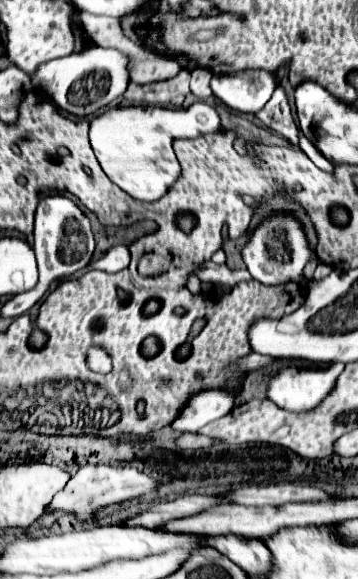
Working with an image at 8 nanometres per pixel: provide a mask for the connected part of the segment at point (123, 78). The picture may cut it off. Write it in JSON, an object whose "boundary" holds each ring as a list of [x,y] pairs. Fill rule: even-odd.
{"boundary":[[[94,47],[82,53],[72,53],[68,57],[48,61],[40,65],[32,75],[34,87],[44,89],[60,109],[76,117],[86,117],[106,107],[110,101],[114,101],[126,91],[128,81],[130,81],[128,57],[118,49],[104,49],[104,47]]]}

